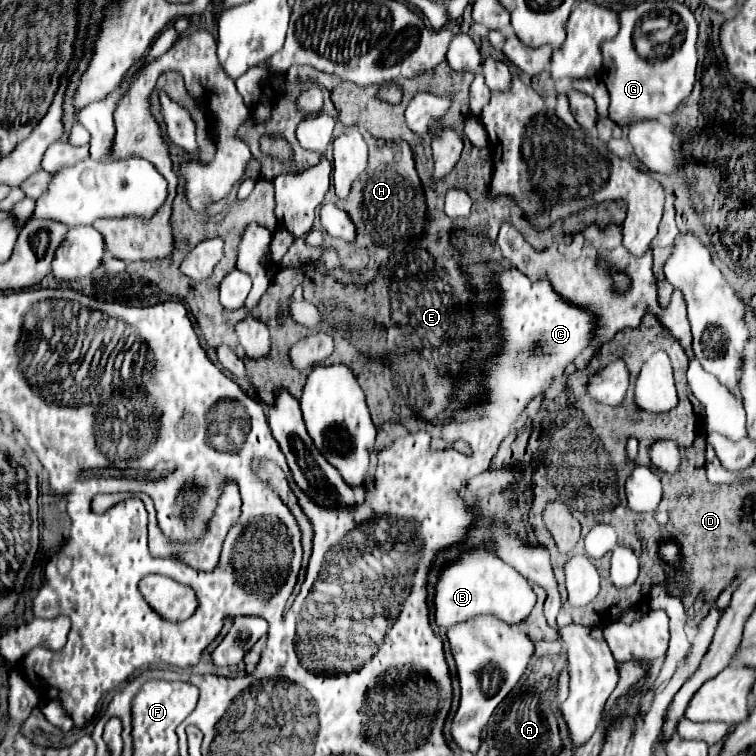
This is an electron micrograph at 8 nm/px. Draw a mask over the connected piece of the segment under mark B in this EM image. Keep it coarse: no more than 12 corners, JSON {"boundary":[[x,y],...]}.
{"boundary":[[462,550],[436,586],[444,630],[482,614],[518,626],[536,594],[488,550]]}

